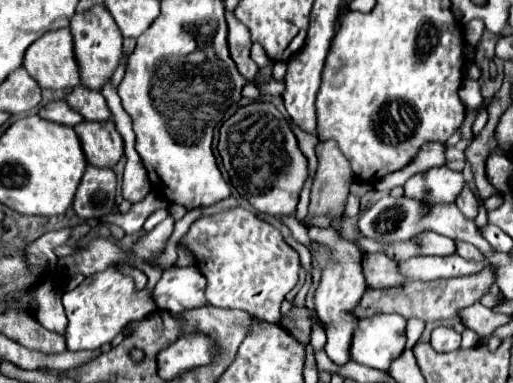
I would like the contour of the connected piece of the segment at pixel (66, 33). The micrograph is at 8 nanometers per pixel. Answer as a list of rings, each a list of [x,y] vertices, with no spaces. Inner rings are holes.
[[[68,28],[46,32],[28,46],[24,56],[26,72],[42,88],[74,88],[80,84],[74,58],[72,34]]]

